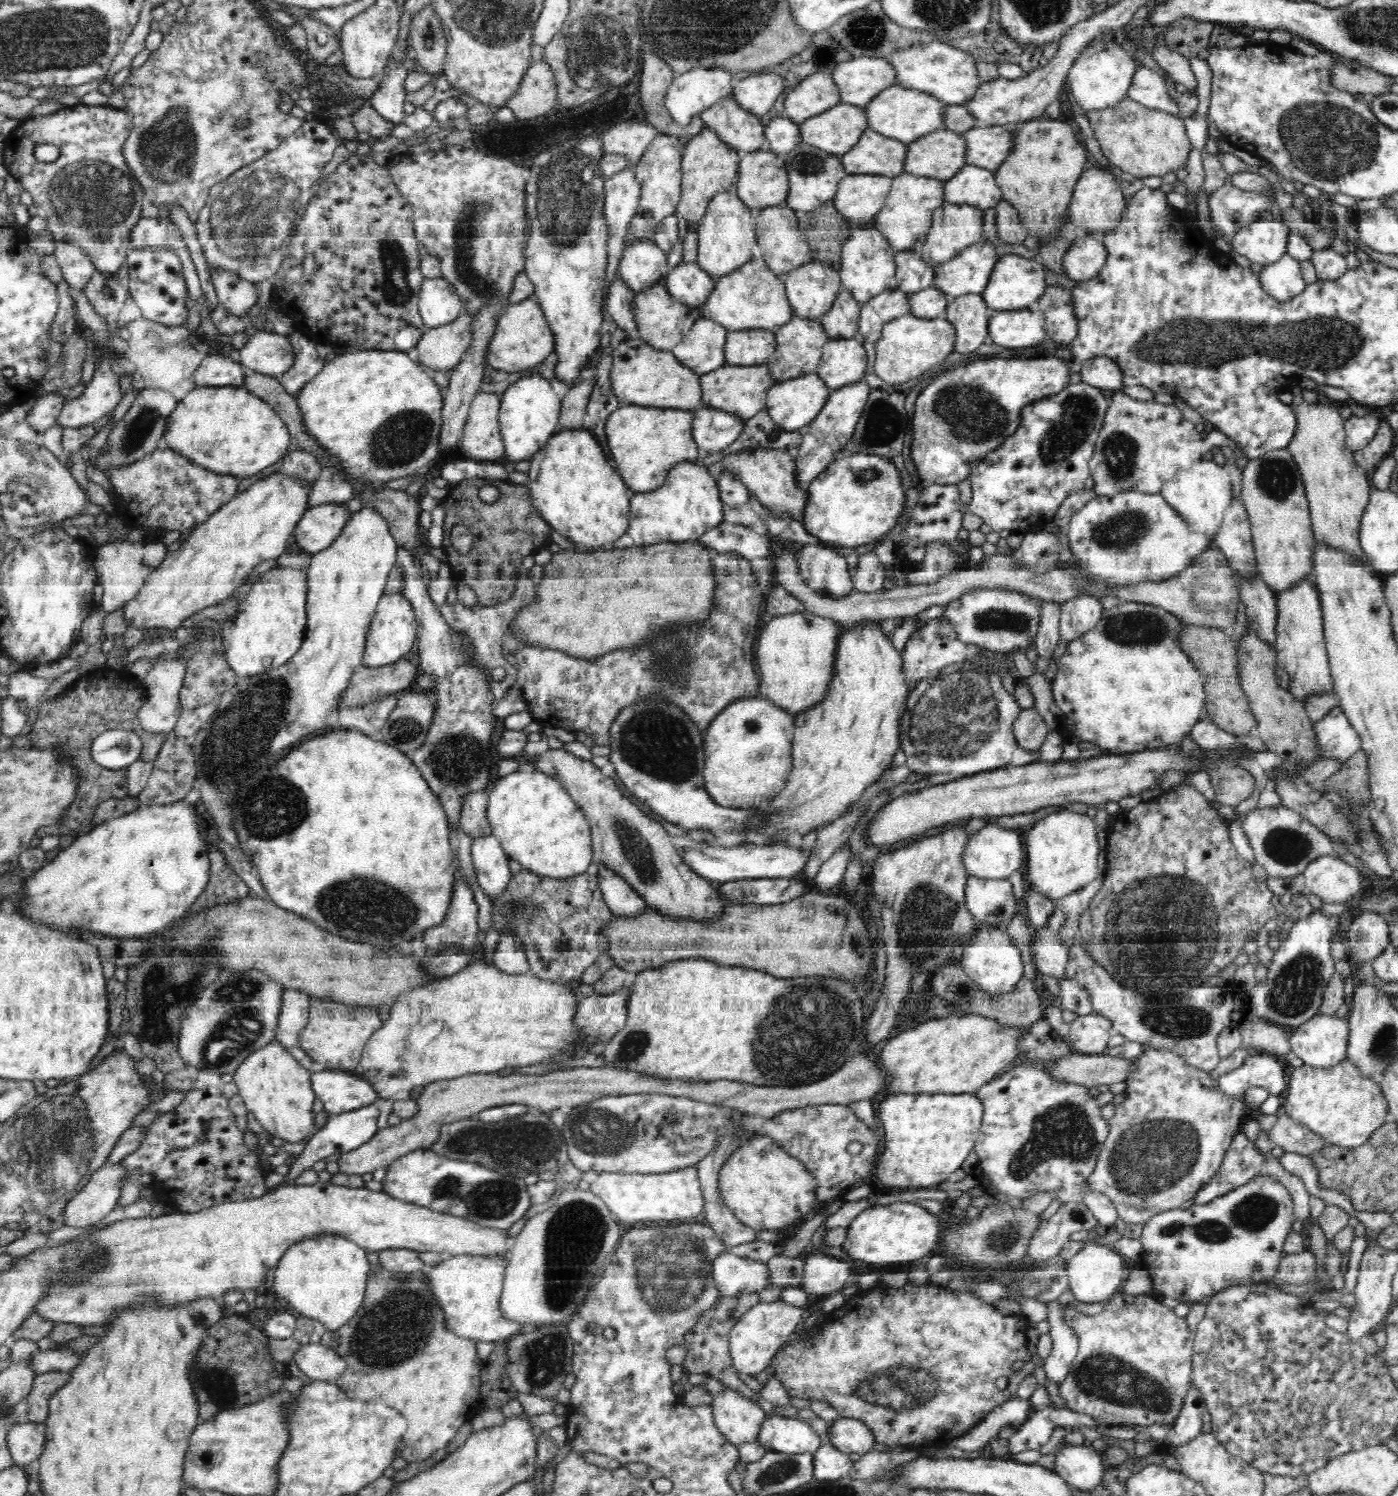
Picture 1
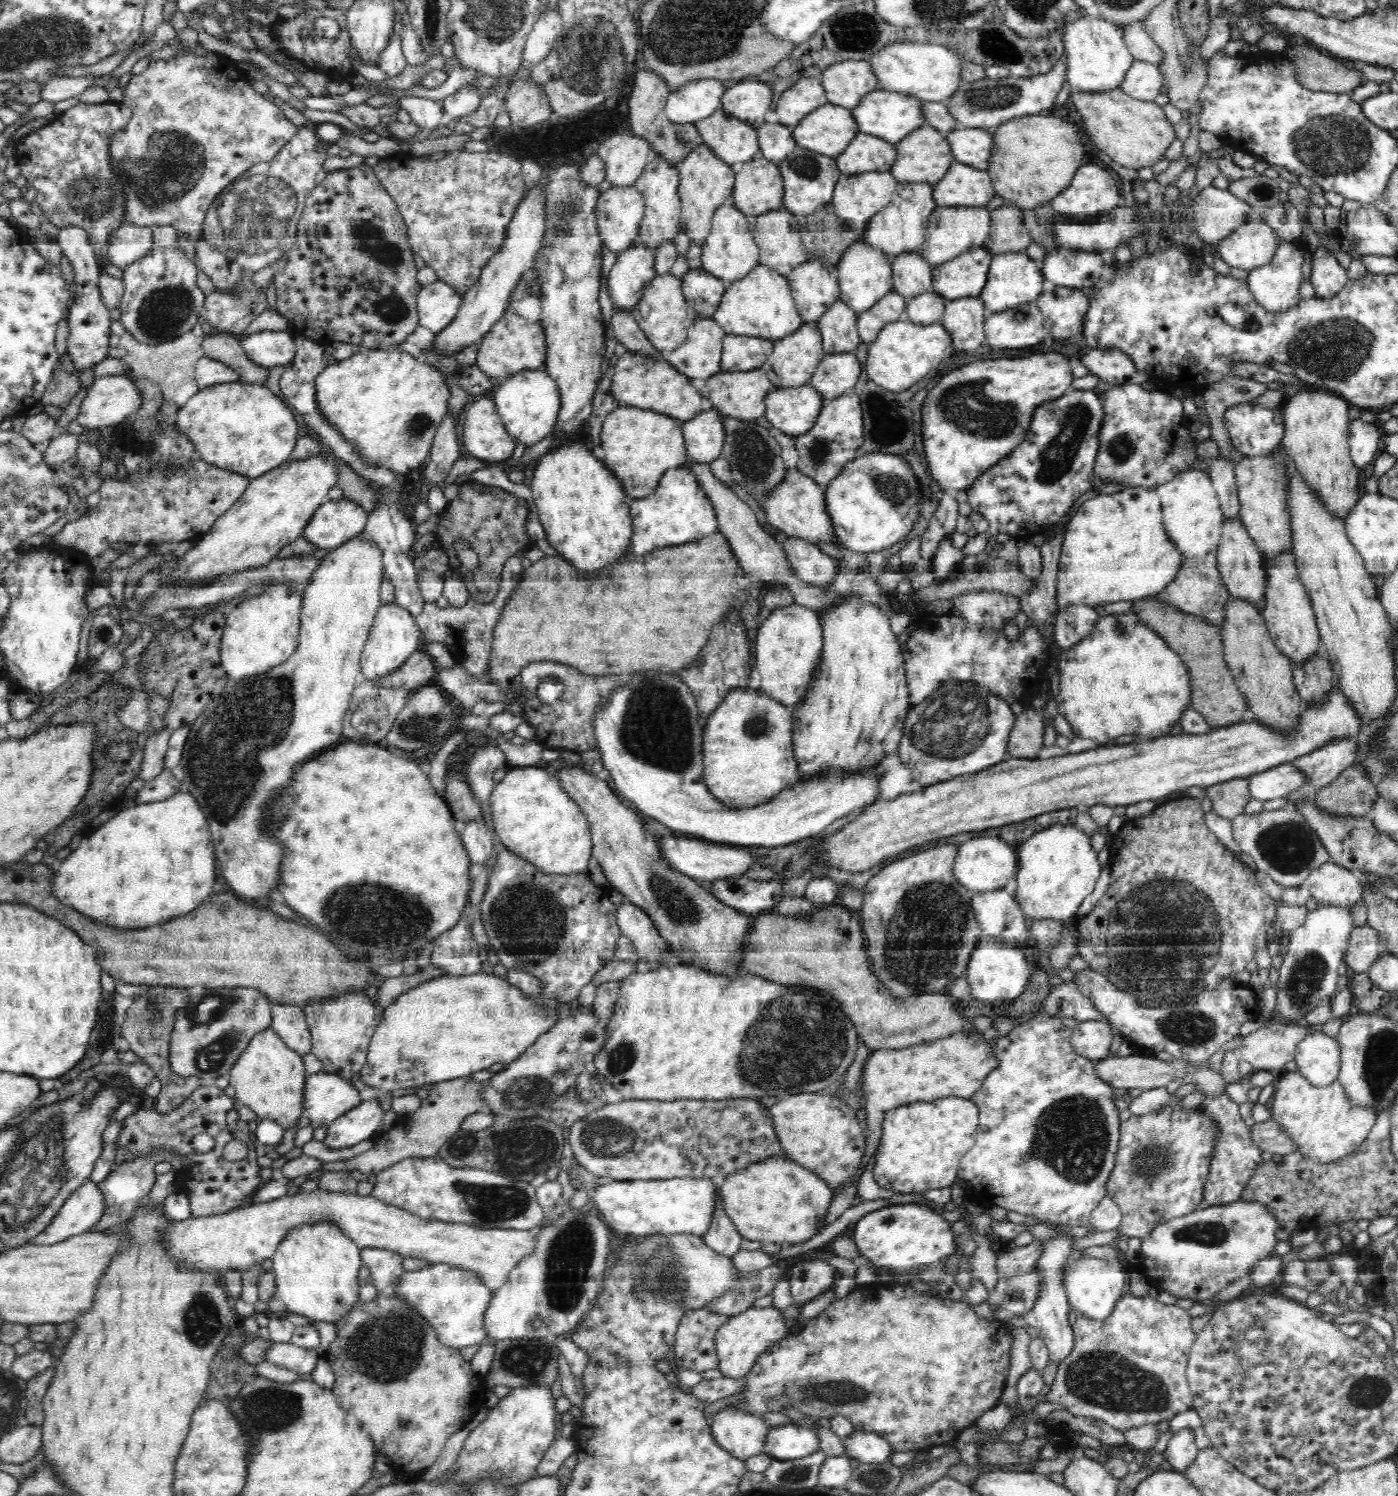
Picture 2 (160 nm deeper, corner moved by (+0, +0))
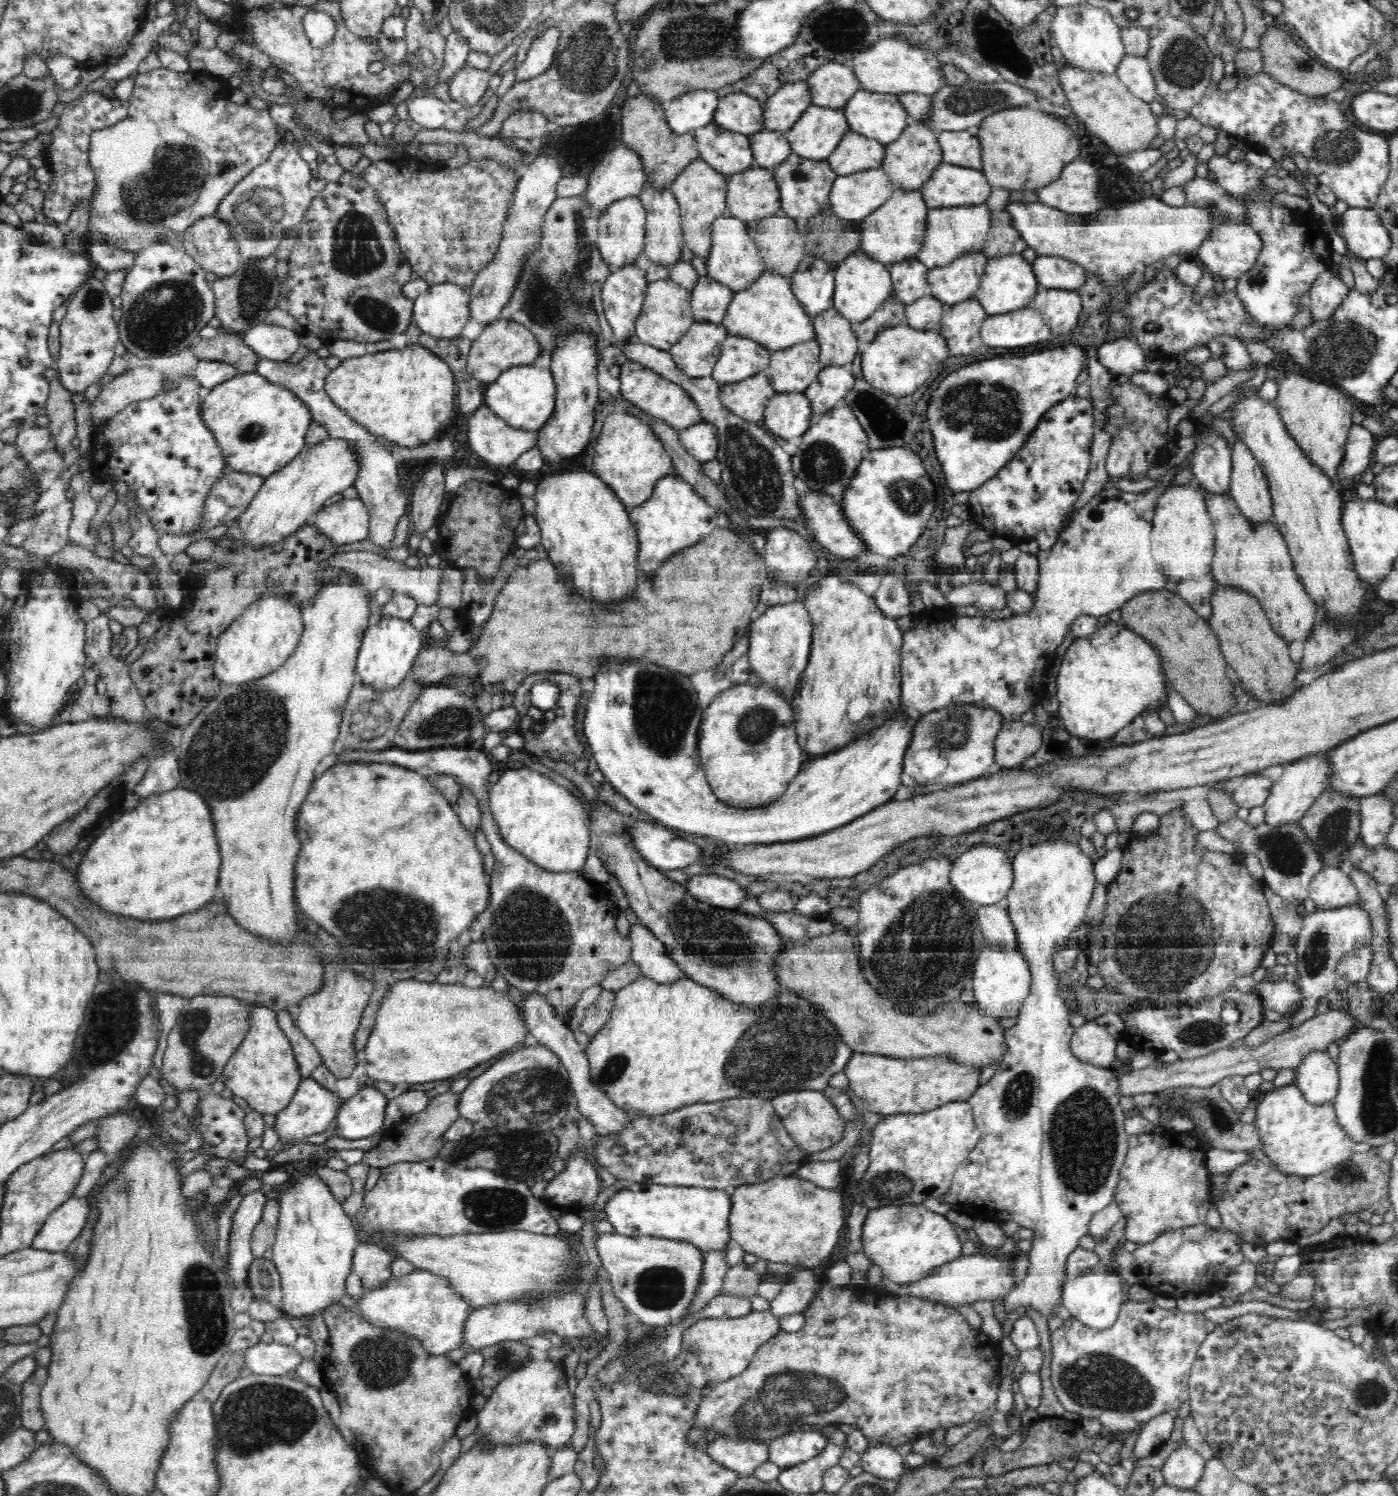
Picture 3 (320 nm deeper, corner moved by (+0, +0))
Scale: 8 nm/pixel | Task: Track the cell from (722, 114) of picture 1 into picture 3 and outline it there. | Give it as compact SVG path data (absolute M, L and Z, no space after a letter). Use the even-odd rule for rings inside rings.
M710 122L695 130L695 139L704 162L728 178L754 164L751 141L746 134L721 130Z

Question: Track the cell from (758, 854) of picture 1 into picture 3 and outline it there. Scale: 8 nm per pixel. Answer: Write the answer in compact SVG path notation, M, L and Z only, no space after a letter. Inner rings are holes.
M631 821L628 831L632 831L634 847L640 856L657 869L682 869L696 862L702 852L695 843L674 836L667 827L653 826L649 822Z

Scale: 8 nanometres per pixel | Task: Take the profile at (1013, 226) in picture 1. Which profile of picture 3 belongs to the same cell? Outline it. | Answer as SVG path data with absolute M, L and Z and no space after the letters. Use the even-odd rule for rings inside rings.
M1006 210L991 212L991 228L988 232L986 243L980 251L988 258L996 258L1006 254L1021 254L1026 250L1022 234L1014 227L1014 218Z

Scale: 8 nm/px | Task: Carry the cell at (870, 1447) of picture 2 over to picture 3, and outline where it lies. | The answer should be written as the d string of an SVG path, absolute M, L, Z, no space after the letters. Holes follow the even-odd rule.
M882 1443L868 1446L861 1453L860 1464L864 1471L884 1480L898 1480L909 1469L895 1447Z

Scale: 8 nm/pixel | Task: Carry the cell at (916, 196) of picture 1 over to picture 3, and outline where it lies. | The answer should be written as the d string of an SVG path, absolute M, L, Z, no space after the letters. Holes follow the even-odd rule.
M895 189L892 196L879 209L858 223L859 250L887 266L915 257L924 244L928 209L921 189Z

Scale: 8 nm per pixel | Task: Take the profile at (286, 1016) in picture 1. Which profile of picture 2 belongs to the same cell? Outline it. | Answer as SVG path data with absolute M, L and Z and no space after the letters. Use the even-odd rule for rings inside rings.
M276 1004L271 1008L273 1032L292 1050L304 1056L311 1053L311 1035L303 1007Z

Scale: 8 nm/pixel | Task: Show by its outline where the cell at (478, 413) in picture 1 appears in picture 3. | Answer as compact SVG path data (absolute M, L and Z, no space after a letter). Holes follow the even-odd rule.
M485 404L478 410L474 410L468 420L467 441L465 448L473 450L487 463L499 466L513 466L514 462L528 452L530 448L537 446L537 433L520 429L513 429L502 418L494 415Z

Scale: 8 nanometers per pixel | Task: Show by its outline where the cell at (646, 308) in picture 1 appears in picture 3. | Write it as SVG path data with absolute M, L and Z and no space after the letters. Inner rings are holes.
M670 279L649 283L640 317L636 320L635 338L659 350L669 351L696 323L691 310L691 292Z

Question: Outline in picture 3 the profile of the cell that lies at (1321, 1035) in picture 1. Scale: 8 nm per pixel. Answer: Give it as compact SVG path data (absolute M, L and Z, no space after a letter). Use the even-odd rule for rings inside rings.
M1312 1051L1294 1069L1294 1083L1310 1103L1333 1102L1338 1094L1339 1068L1327 1051Z

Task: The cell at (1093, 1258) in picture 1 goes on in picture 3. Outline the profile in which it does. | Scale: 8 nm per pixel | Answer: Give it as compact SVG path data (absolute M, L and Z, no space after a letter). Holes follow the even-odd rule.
M1096 1267L1090 1272L1077 1275L1064 1284L1061 1299L1062 1306L1080 1323L1094 1327L1096 1330L1106 1330L1112 1327L1119 1318L1123 1304L1126 1302L1127 1287L1120 1276L1106 1272L1105 1268Z

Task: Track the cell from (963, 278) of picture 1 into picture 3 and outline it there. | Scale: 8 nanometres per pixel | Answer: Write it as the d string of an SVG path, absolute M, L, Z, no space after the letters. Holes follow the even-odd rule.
M974 250L946 266L929 269L929 294L946 307L975 299L987 261L980 250Z

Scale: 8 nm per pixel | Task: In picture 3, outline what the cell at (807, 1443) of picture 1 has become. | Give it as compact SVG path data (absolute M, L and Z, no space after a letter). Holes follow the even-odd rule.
M810 1428L784 1434L768 1444L769 1461L781 1469L790 1468L801 1461L818 1456L828 1443L828 1438L824 1434L820 1431L811 1431Z

